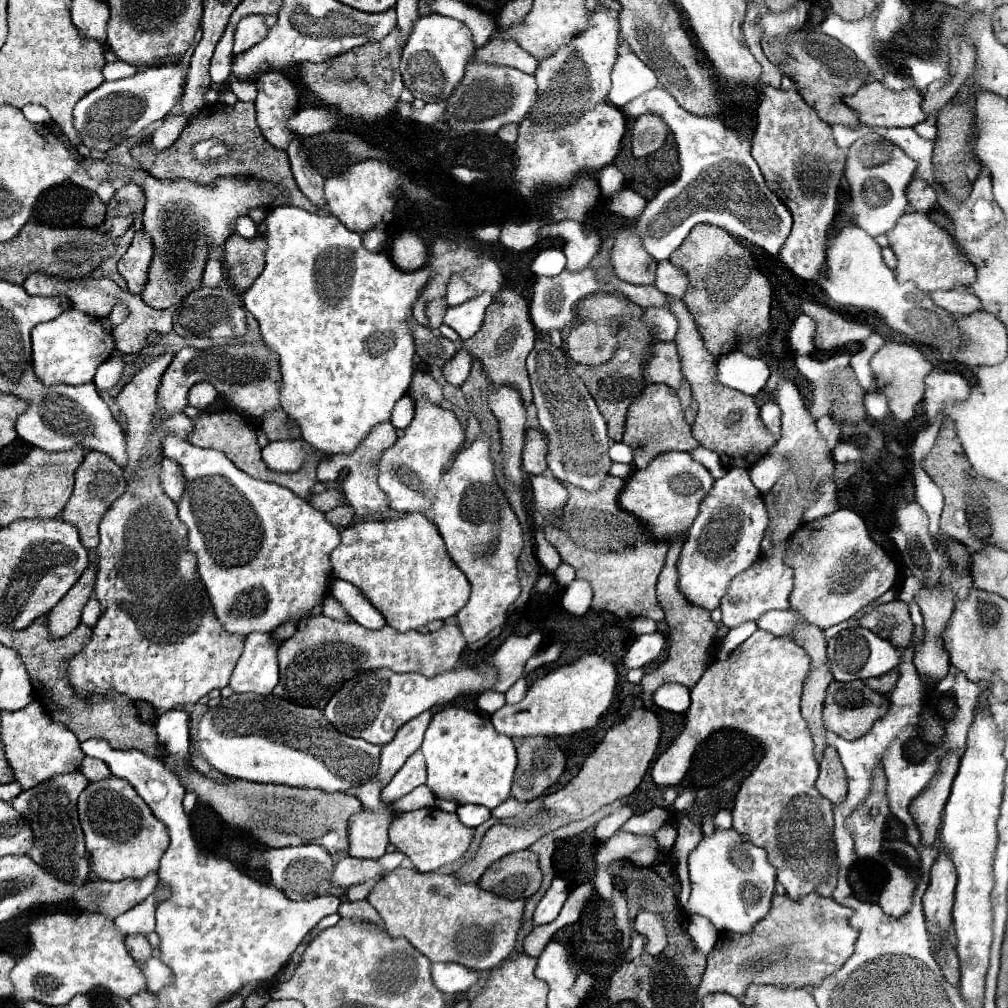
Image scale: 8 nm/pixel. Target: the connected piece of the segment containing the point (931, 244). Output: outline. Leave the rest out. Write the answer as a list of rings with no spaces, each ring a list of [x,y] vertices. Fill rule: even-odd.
[[[905,214],[897,220],[893,230],[887,232],[889,248],[897,256],[895,278],[899,282],[913,282],[923,292],[935,290],[953,290],[959,286],[971,284],[975,280],[975,272],[971,264],[963,258],[963,254],[953,244],[947,230],[935,226],[927,214]]]

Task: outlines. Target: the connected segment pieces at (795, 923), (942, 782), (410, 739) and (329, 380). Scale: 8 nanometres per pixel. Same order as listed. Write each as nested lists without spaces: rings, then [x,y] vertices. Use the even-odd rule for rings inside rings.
[[[775,894],[771,898],[771,910],[761,918],[753,932],[721,940],[735,940],[731,944],[715,944],[707,954],[707,968],[697,990],[701,1002],[707,994],[731,994],[741,998],[747,984],[775,984],[775,986],[817,986],[825,976],[835,972],[853,954],[853,942],[857,932],[847,924],[851,908],[837,904],[831,898],[819,894],[807,894],[791,900],[789,896]]]
[[[945,754],[939,760],[937,776],[925,786],[925,790],[909,804],[909,814],[913,816],[923,846],[933,846],[939,840],[939,824],[941,824],[941,812],[947,802],[951,782],[955,778],[955,772],[959,768],[957,754]]]
[[[431,712],[419,714],[417,718],[403,724],[403,728],[397,730],[395,738],[389,744],[381,746],[381,764],[377,772],[377,780],[381,782],[381,786],[389,784],[393,774],[405,764],[407,756],[411,756],[411,752],[415,752],[421,746],[423,732],[427,730],[429,720]]]
[[[297,206],[295,208],[273,208],[265,218],[265,238],[267,238],[267,266],[243,296],[245,296],[245,308],[259,322],[263,344],[267,346],[267,350],[271,354],[277,354],[277,358],[279,358],[279,372],[281,372],[279,402],[281,402],[281,408],[285,410],[289,420],[299,426],[301,438],[307,440],[315,450],[319,450],[323,454],[329,454],[329,456],[333,456],[333,454],[351,454],[377,424],[389,422],[395,402],[399,398],[403,398],[407,388],[409,388],[409,382],[411,382],[411,376],[414,373],[413,357],[415,347],[412,337],[409,336],[409,328],[407,328],[405,320],[413,316],[413,307],[419,298],[419,292],[423,290],[425,282],[430,278],[430,271],[427,266],[424,266],[423,270],[401,272],[401,270],[397,270],[393,266],[393,262],[391,262],[387,252],[369,252],[369,250],[365,250],[363,244],[361,244],[361,236],[351,232],[351,230],[347,230],[335,216],[307,212],[307,210],[297,208]],[[335,264],[339,264],[339,276],[347,276],[347,268],[351,268],[351,292],[345,292],[337,302],[329,304],[319,294],[319,268],[327,268],[327,272],[331,272],[331,268],[335,268]]]

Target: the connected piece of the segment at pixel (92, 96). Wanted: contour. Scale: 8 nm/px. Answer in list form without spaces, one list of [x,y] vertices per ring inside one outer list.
[[[175,64],[145,68],[135,76],[115,82],[103,82],[75,104],[73,126],[87,148],[107,152],[115,148],[119,140],[133,138],[149,124],[165,118],[179,100],[179,96],[183,94],[183,86],[185,86],[185,72]]]

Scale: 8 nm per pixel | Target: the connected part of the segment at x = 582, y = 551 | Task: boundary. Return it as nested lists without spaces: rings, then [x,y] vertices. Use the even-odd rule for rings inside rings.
[[[607,476],[595,492],[563,484],[569,500],[557,516],[551,516],[551,522],[543,524],[545,540],[559,552],[563,564],[575,568],[575,578],[591,584],[591,610],[607,610],[617,618],[647,616],[659,622],[663,620],[663,610],[655,598],[655,580],[663,568],[667,542],[649,540],[647,530],[629,512],[619,508],[617,496],[623,484],[623,478],[613,476]]]

